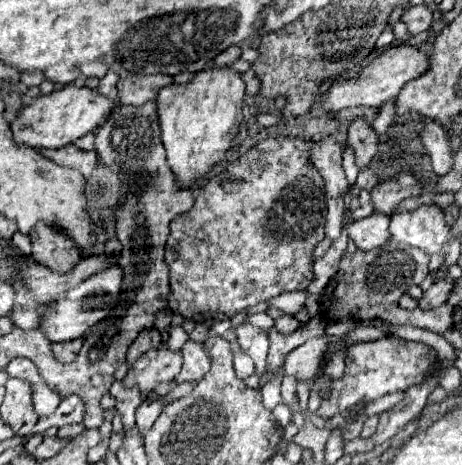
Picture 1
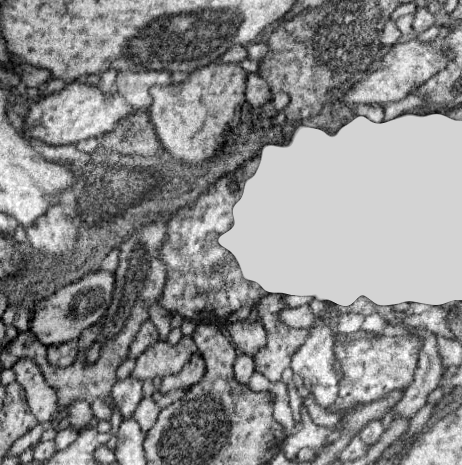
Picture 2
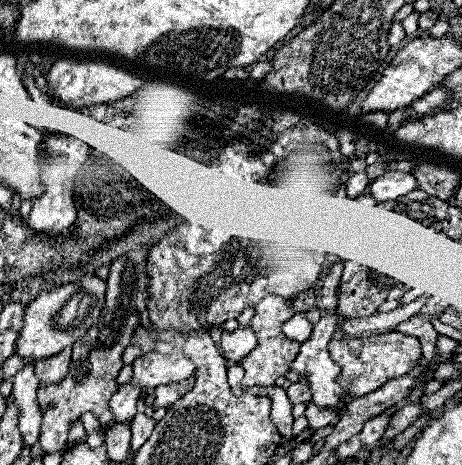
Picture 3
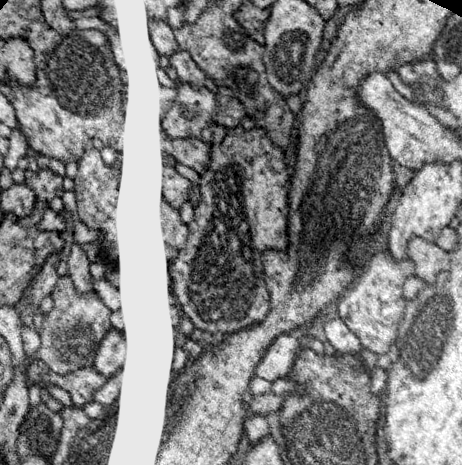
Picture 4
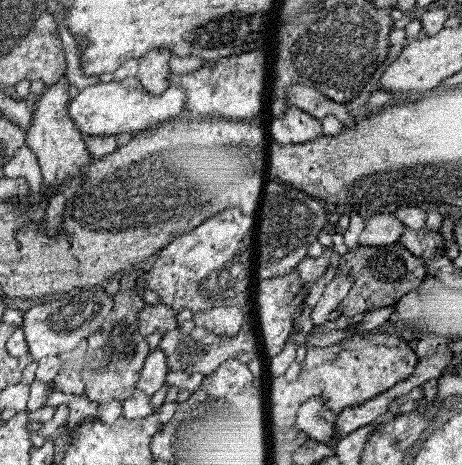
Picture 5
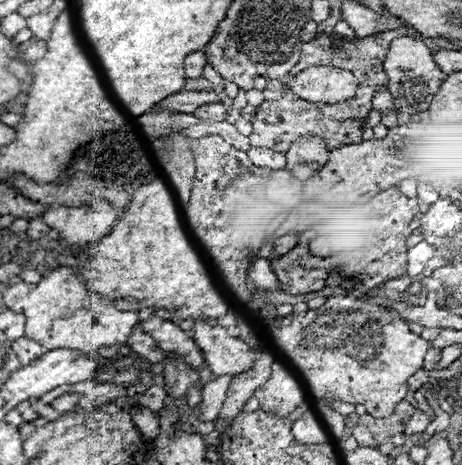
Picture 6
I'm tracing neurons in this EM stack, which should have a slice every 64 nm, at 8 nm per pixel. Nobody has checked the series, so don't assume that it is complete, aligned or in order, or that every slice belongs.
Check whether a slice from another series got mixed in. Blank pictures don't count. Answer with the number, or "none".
6

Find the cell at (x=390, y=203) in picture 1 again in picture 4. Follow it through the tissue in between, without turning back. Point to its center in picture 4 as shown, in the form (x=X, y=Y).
(x=79, y=384)

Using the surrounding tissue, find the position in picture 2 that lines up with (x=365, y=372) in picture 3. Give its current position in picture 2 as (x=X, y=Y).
(x=364, y=379)

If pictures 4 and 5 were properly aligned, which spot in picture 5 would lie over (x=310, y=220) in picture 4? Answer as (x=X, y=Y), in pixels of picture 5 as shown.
(x=199, y=191)

